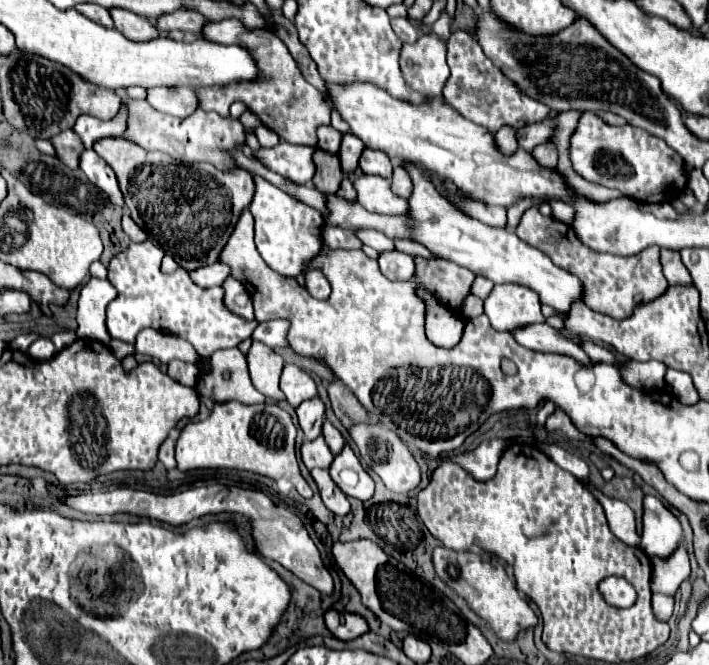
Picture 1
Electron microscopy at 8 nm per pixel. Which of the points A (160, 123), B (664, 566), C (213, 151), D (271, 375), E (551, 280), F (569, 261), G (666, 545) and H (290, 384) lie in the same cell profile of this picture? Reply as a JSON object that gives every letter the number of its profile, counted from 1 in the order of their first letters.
{"A":1,"B":2,"C":1,"D":3,"E":4,"F":5,"G":6,"H":7}

